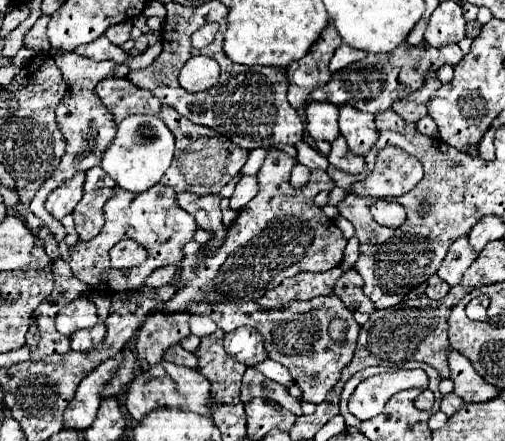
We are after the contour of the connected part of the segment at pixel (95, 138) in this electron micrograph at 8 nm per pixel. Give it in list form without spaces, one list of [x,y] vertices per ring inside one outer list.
[[[64,51],[56,53],[54,61],[56,61],[56,67],[62,71],[64,81],[68,85],[66,95],[62,97],[62,101],[56,107],[56,121],[58,121],[58,127],[62,129],[64,137],[66,137],[66,153],[64,153],[60,165],[56,167],[56,171],[52,173],[52,177],[46,179],[46,183],[34,195],[34,199],[30,203],[30,211],[48,225],[48,229],[54,233],[54,237],[58,241],[62,241],[66,237],[66,229],[60,221],[52,219],[46,213],[44,201],[56,187],[66,183],[66,179],[74,177],[76,173],[82,173],[82,171],[88,171],[88,169],[100,165],[102,155],[106,153],[106,147],[110,147],[110,143],[114,141],[116,123],[114,123],[110,111],[106,111],[106,107],[98,99],[98,95],[94,95],[94,87],[98,85],[98,81],[102,81],[106,77],[114,77],[116,65],[110,63],[110,61],[92,61],[88,57],[82,57],[82,55],[76,55],[76,53],[64,53]]]

